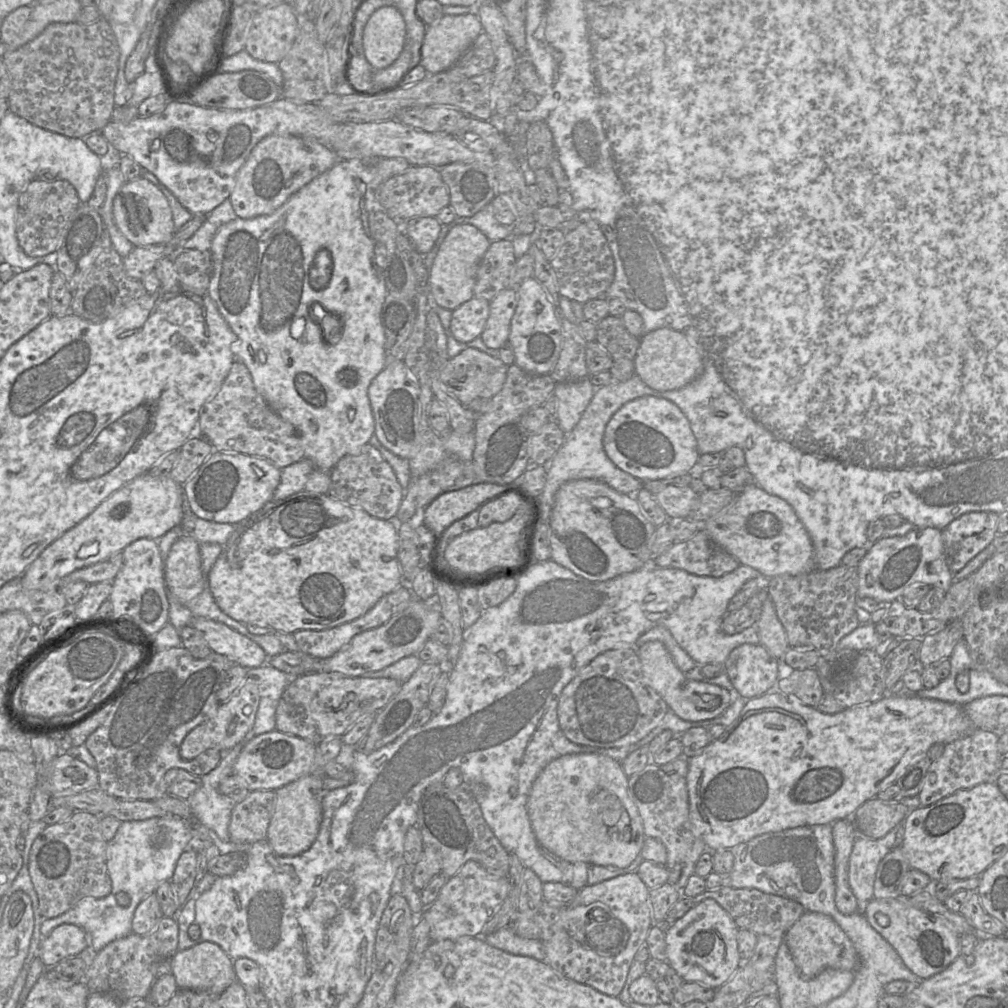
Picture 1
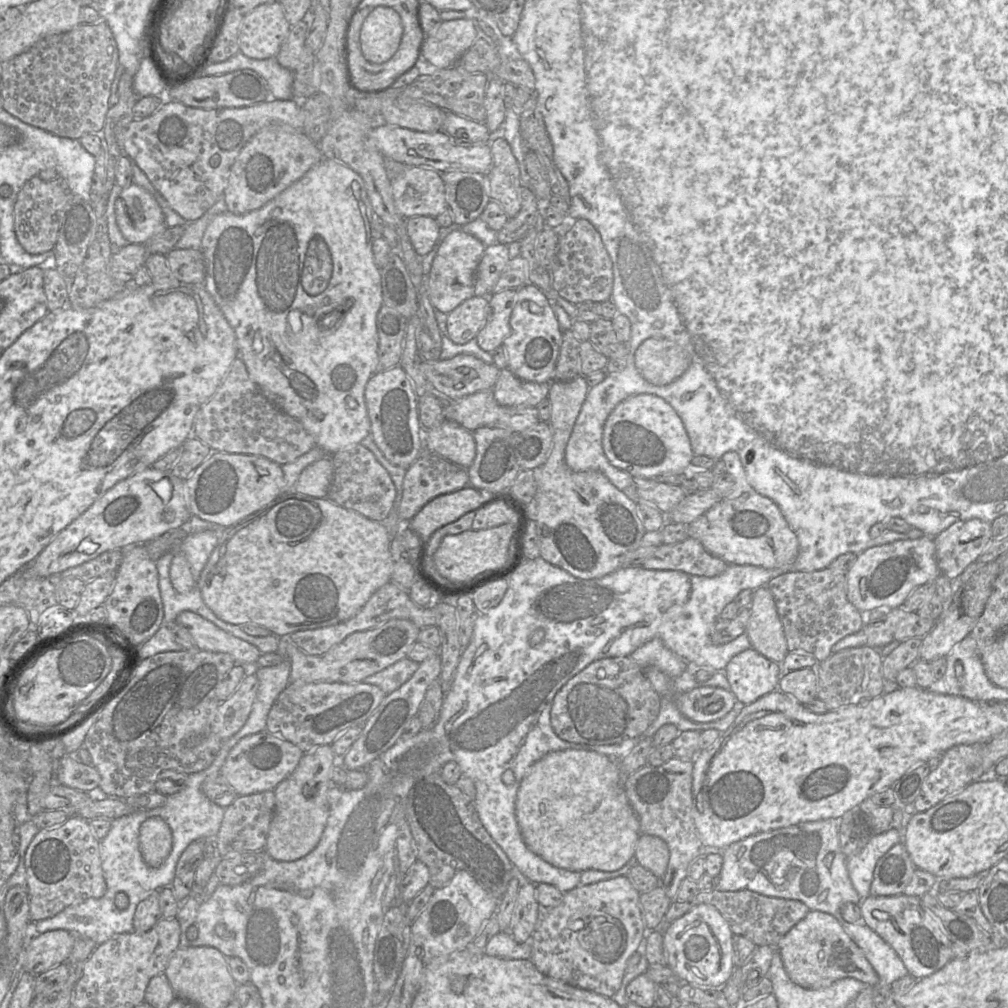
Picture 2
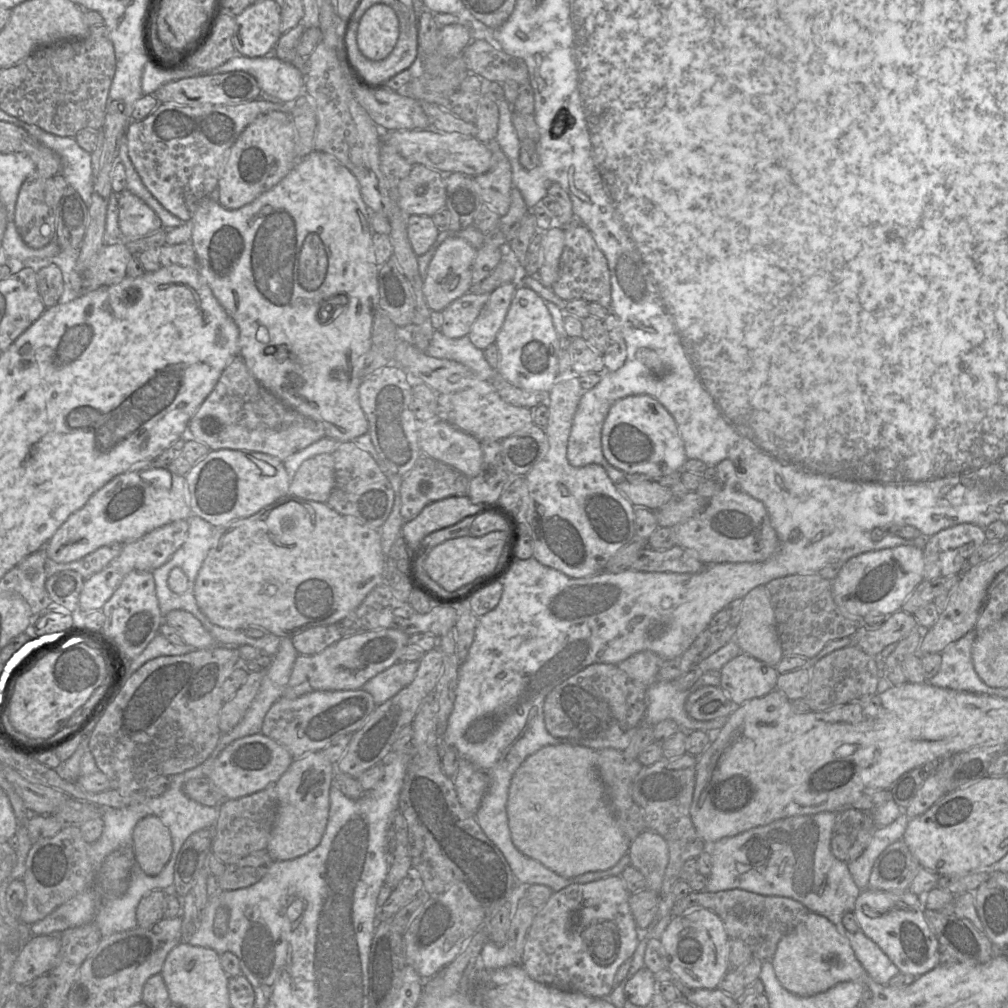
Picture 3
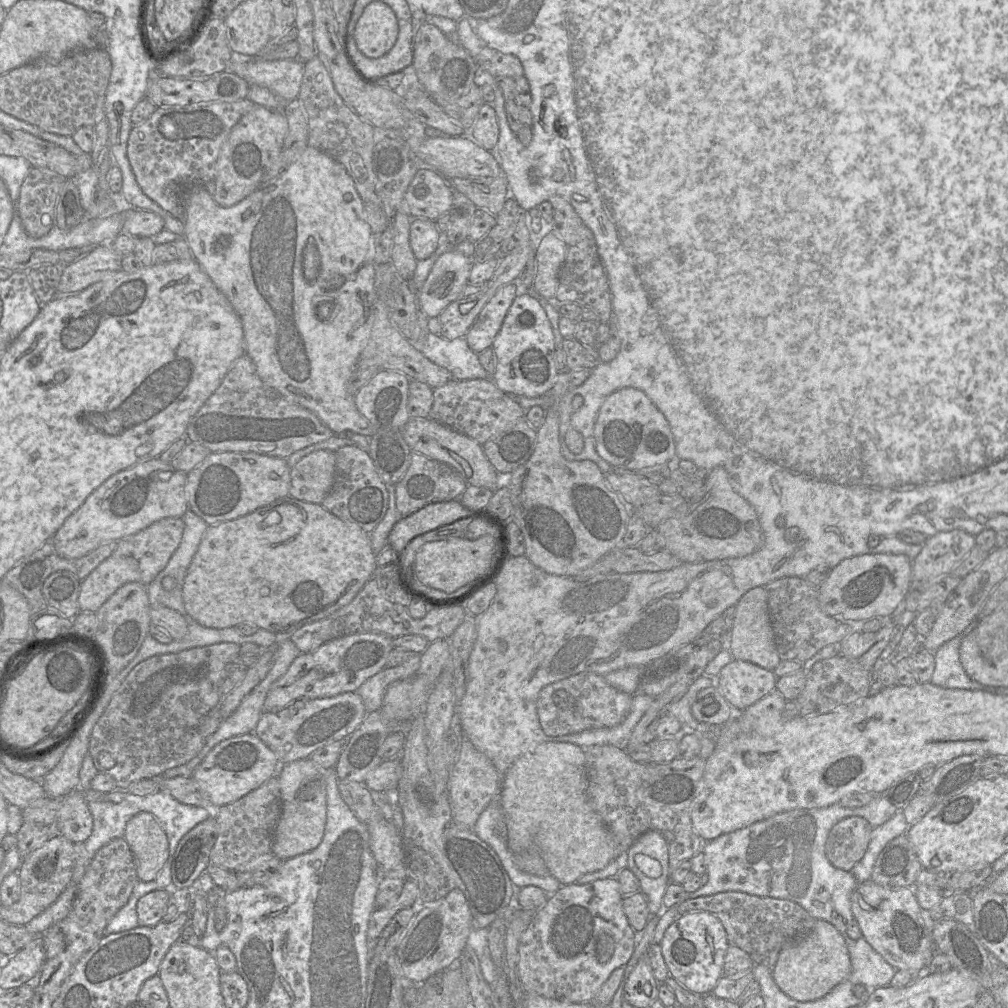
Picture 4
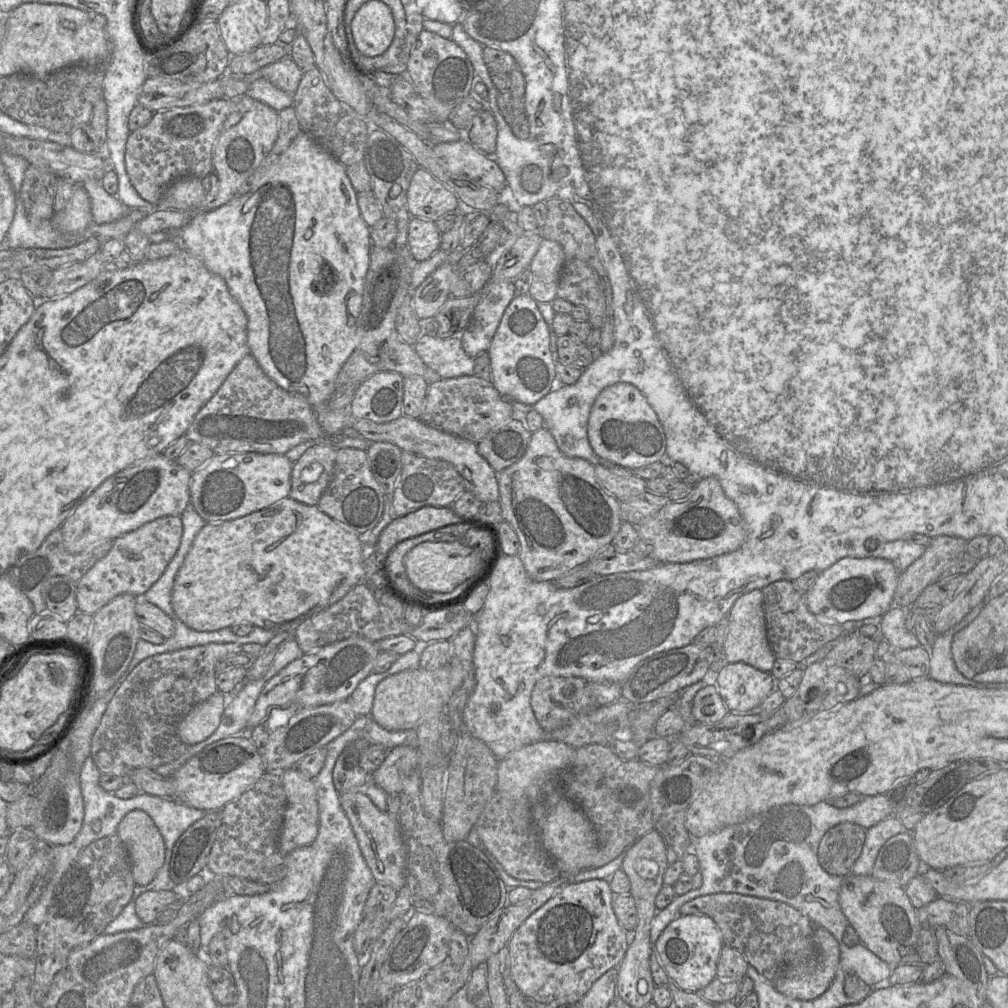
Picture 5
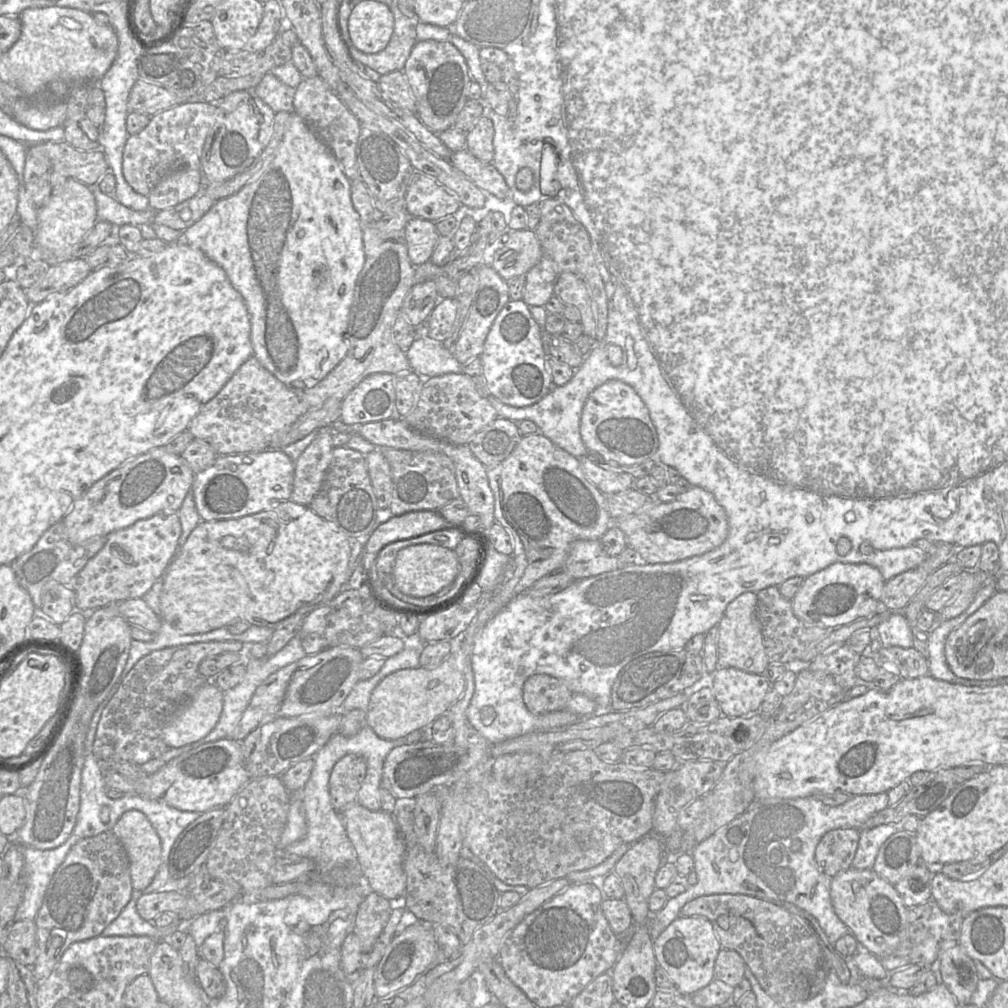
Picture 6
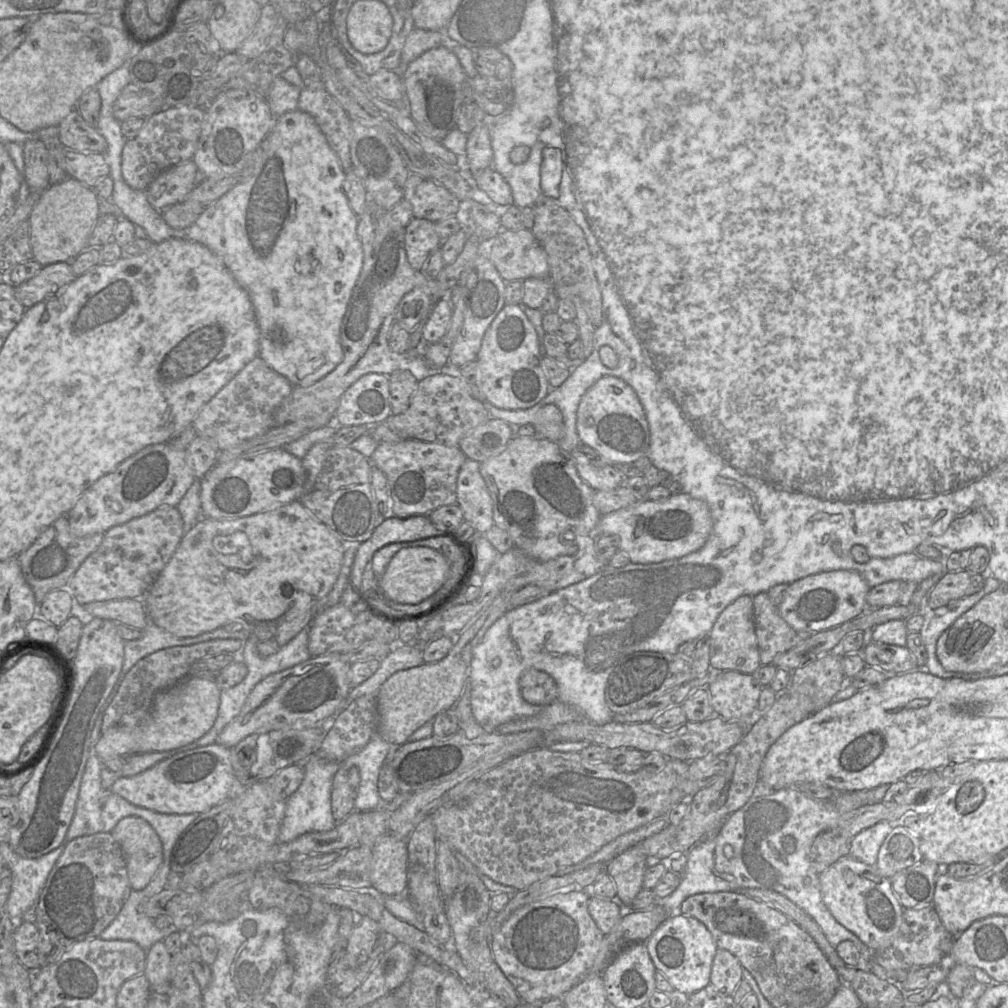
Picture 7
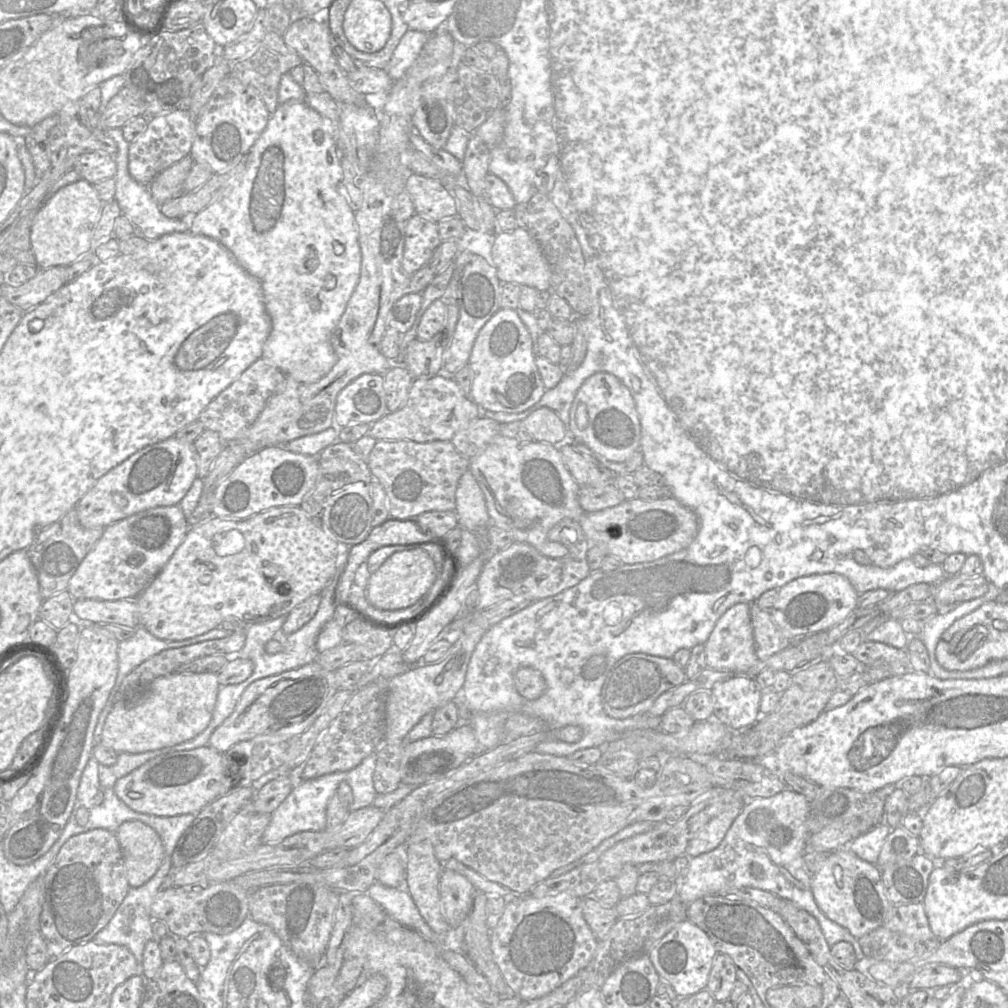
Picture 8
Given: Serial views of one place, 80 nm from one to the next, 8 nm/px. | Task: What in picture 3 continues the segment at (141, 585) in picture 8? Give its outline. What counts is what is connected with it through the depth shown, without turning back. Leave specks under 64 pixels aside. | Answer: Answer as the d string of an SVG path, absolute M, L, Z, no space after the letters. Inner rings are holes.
M176 520L158 527L143 537L122 545L122 551L105 568L84 580L79 598L79 609L85 613L101 610L120 586L124 577L131 571L153 572L165 564L185 542L189 530L187 520Z

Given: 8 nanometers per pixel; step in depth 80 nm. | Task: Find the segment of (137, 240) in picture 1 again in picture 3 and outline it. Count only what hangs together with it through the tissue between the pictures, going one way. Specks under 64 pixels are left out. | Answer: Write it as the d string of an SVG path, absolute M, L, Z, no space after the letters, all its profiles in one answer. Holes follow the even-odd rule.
M128 190L118 199L118 223L122 240L139 239L163 228L154 210Z

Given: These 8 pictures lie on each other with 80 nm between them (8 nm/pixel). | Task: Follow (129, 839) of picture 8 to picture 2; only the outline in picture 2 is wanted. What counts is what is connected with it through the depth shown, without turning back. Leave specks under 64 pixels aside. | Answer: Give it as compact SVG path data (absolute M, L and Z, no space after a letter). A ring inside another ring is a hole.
M150 817L140 826L139 846L145 863L159 867L172 849L172 832L160 817Z

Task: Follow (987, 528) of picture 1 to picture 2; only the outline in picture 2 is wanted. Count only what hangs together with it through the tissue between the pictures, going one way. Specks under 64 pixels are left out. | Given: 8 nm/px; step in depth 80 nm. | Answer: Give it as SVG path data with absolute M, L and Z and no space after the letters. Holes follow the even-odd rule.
M973 518L953 523L934 537L940 572L955 580L992 540L991 523Z

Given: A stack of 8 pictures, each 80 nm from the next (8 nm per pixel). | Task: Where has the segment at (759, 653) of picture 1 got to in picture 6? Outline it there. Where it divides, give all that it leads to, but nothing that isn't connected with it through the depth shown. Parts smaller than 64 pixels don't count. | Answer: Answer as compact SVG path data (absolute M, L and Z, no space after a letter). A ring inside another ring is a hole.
M734 667L717 668L713 678L707 677L722 715L749 716L759 711L772 684L760 674Z

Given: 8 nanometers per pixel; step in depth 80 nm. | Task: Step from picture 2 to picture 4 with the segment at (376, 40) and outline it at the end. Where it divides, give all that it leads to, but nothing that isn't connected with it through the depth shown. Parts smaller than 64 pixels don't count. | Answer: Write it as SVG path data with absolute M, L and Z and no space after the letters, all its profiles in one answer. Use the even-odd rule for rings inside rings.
M373 1L364 8L353 33L357 49L368 58L385 55L394 45L397 35L395 14L381 1Z

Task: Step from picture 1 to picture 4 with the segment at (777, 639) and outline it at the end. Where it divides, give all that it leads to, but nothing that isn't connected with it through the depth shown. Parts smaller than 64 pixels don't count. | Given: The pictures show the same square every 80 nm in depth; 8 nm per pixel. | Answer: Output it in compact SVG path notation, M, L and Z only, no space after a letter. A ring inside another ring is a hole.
M758 586L750 589L736 604L730 651L734 659L748 661L771 671L781 661L774 641L774 632L768 609L768 595L765 587Z

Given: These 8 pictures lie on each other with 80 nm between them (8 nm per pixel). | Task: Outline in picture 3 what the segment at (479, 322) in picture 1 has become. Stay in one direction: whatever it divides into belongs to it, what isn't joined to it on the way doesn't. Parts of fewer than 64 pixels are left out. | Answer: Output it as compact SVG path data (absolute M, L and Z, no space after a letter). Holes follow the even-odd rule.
M468 292L451 302L441 311L443 321L440 332L451 339L468 336L489 295Z

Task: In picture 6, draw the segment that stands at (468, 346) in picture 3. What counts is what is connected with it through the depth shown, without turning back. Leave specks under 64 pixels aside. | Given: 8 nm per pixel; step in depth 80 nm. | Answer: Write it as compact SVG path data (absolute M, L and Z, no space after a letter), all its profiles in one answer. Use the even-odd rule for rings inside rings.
M417 336L406 351L411 370L423 378L462 372L463 365L442 342Z

